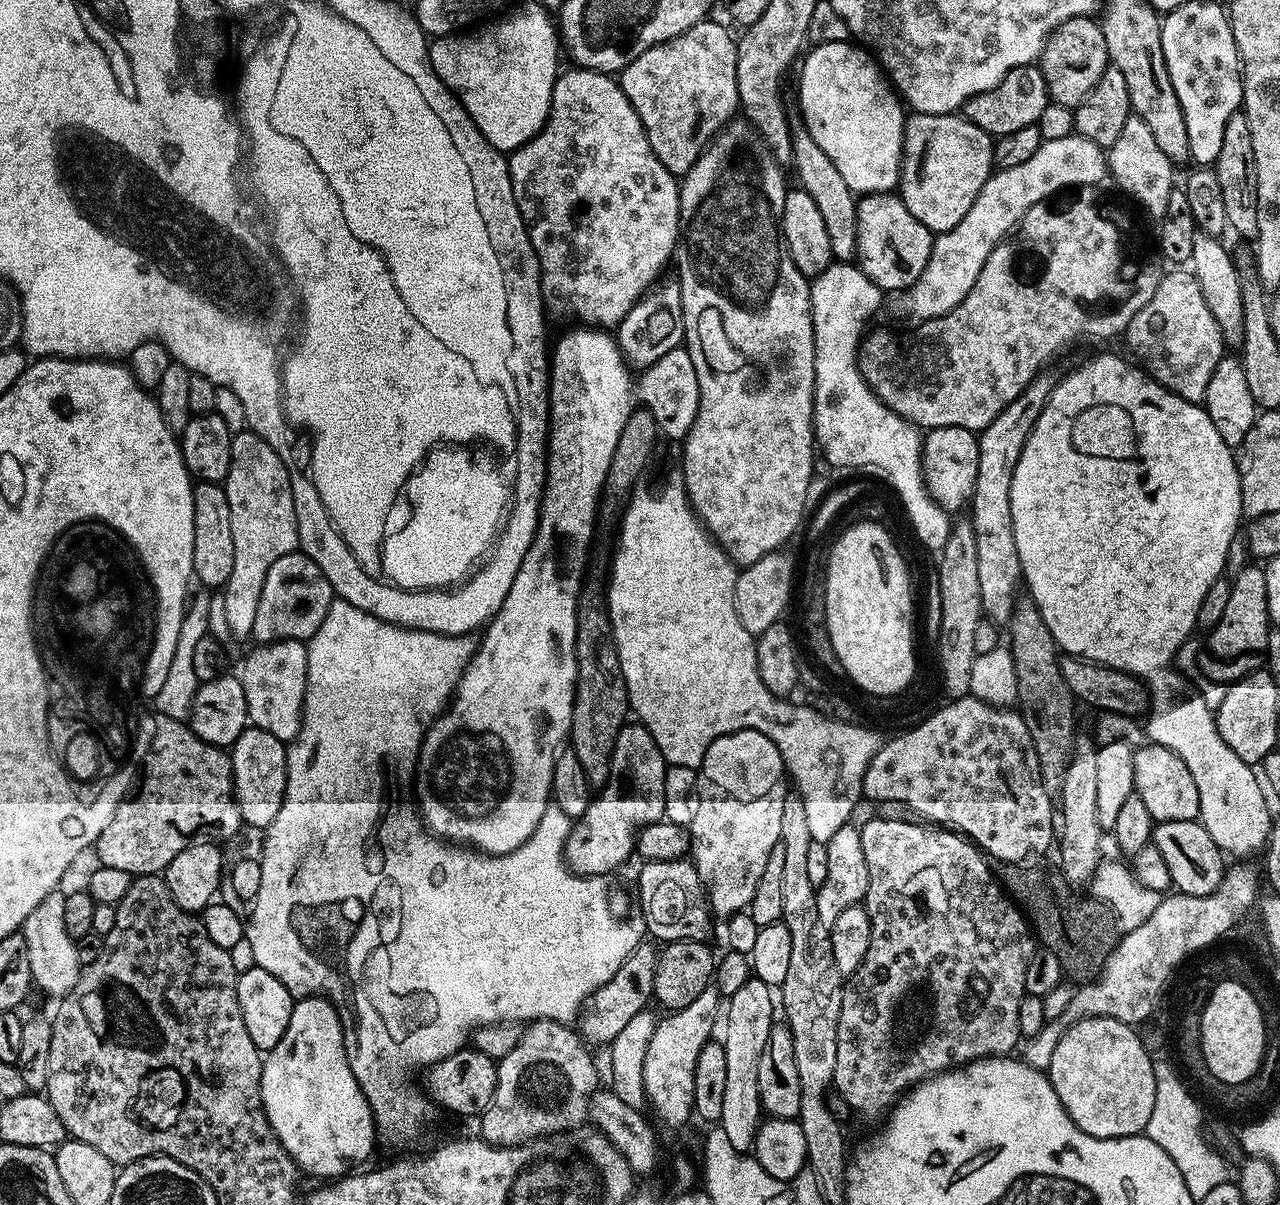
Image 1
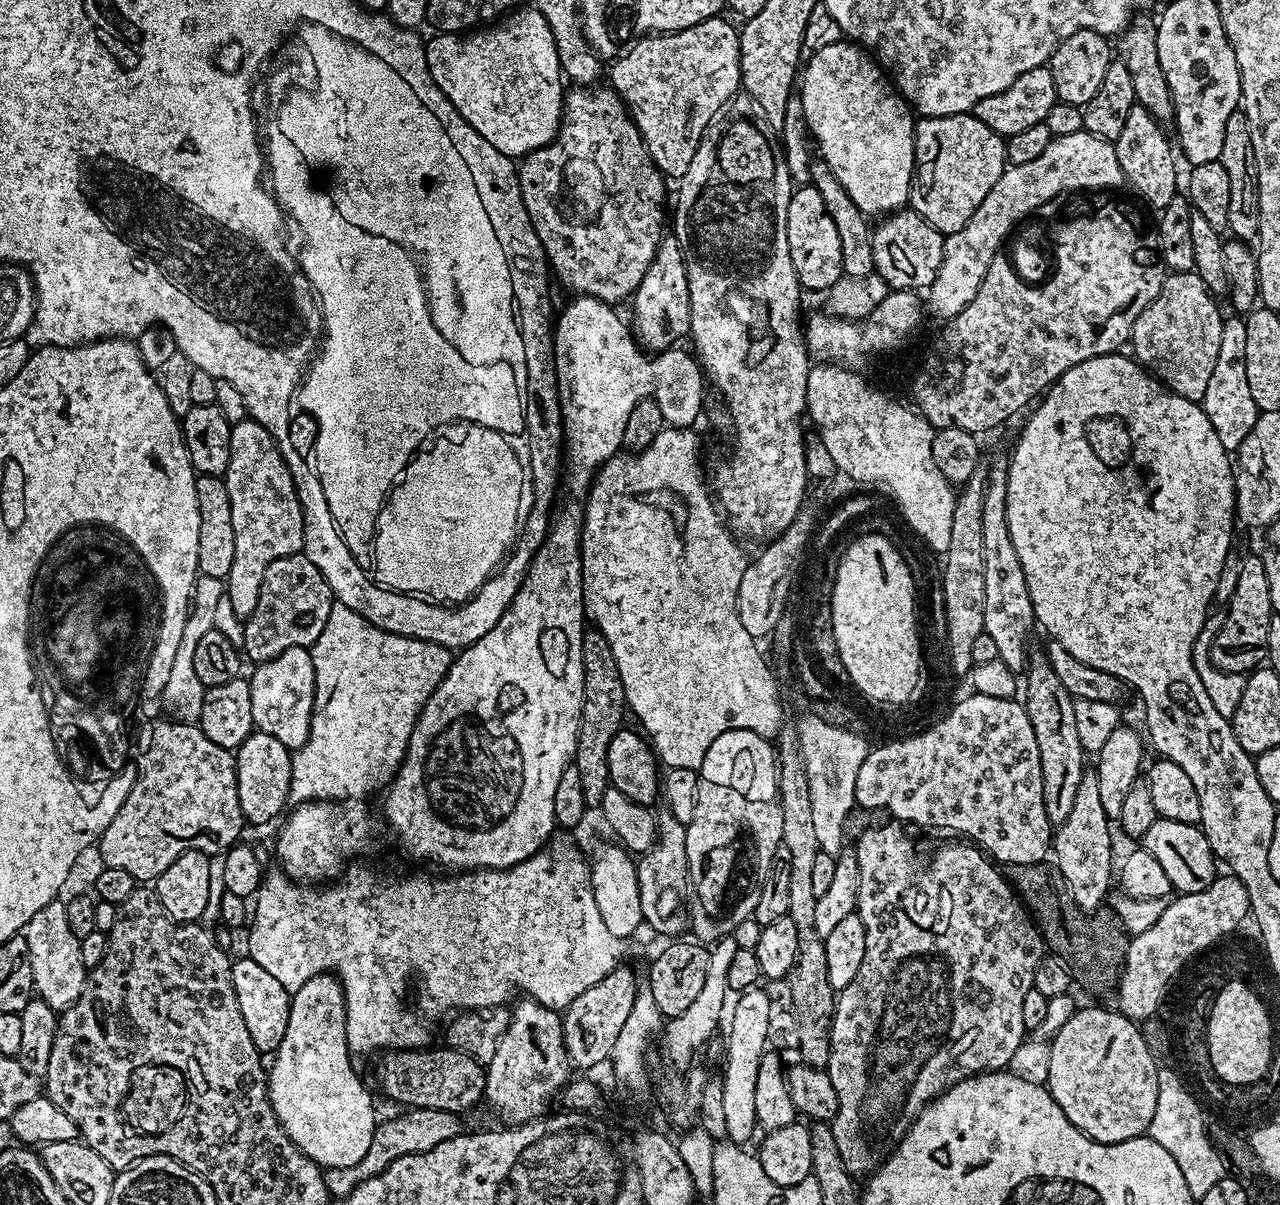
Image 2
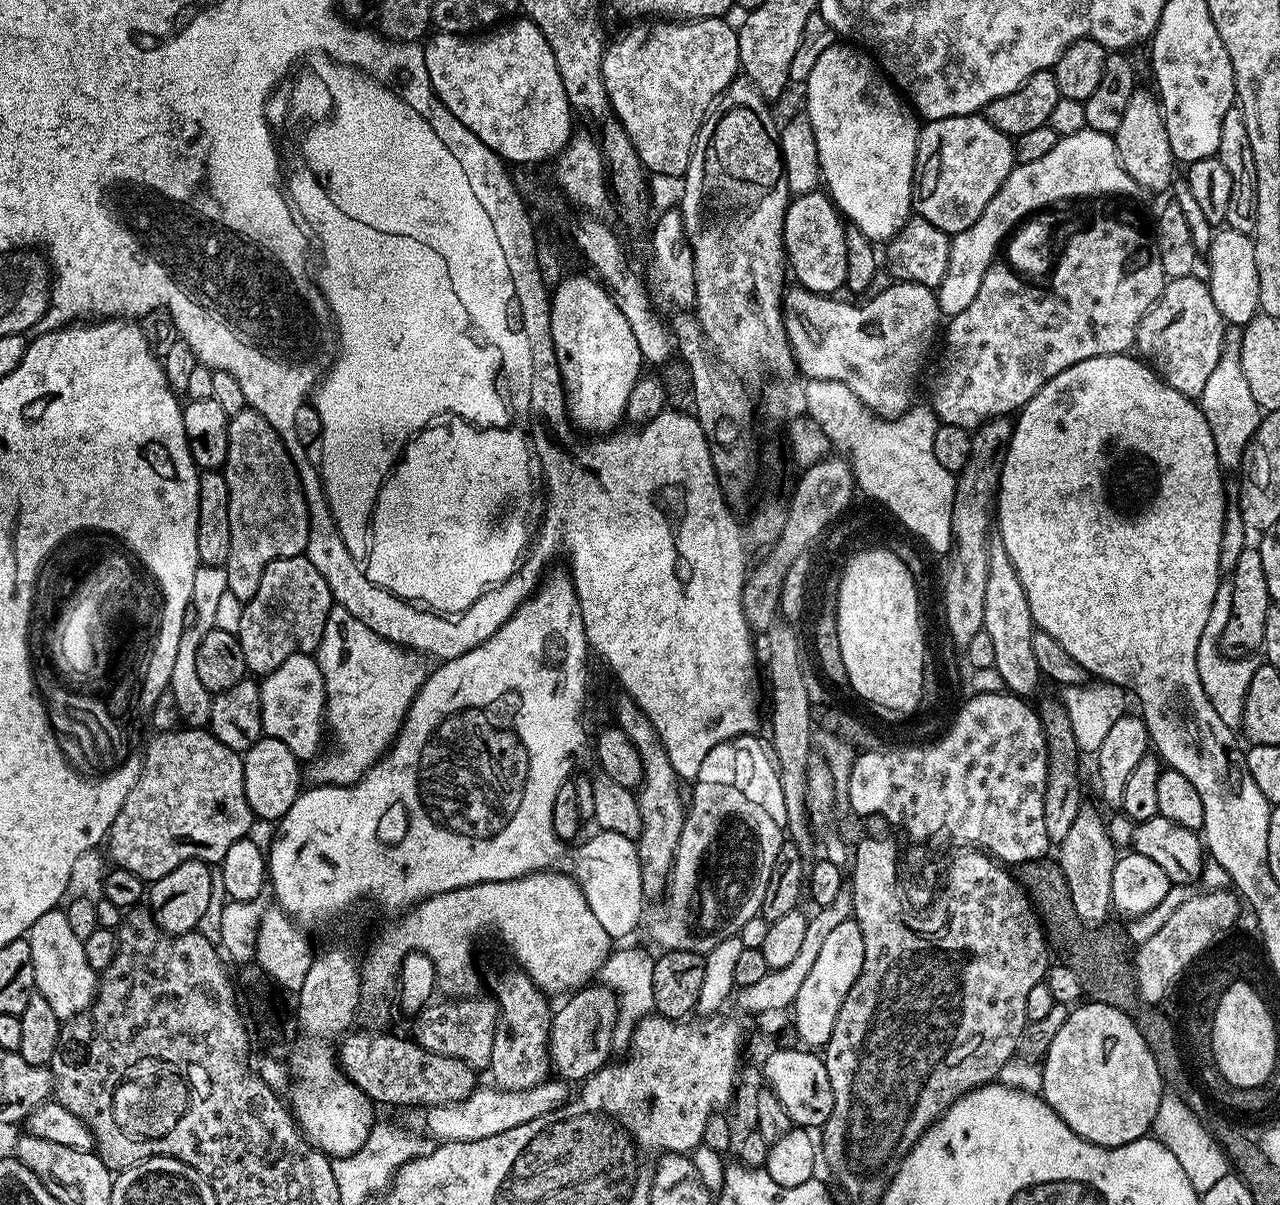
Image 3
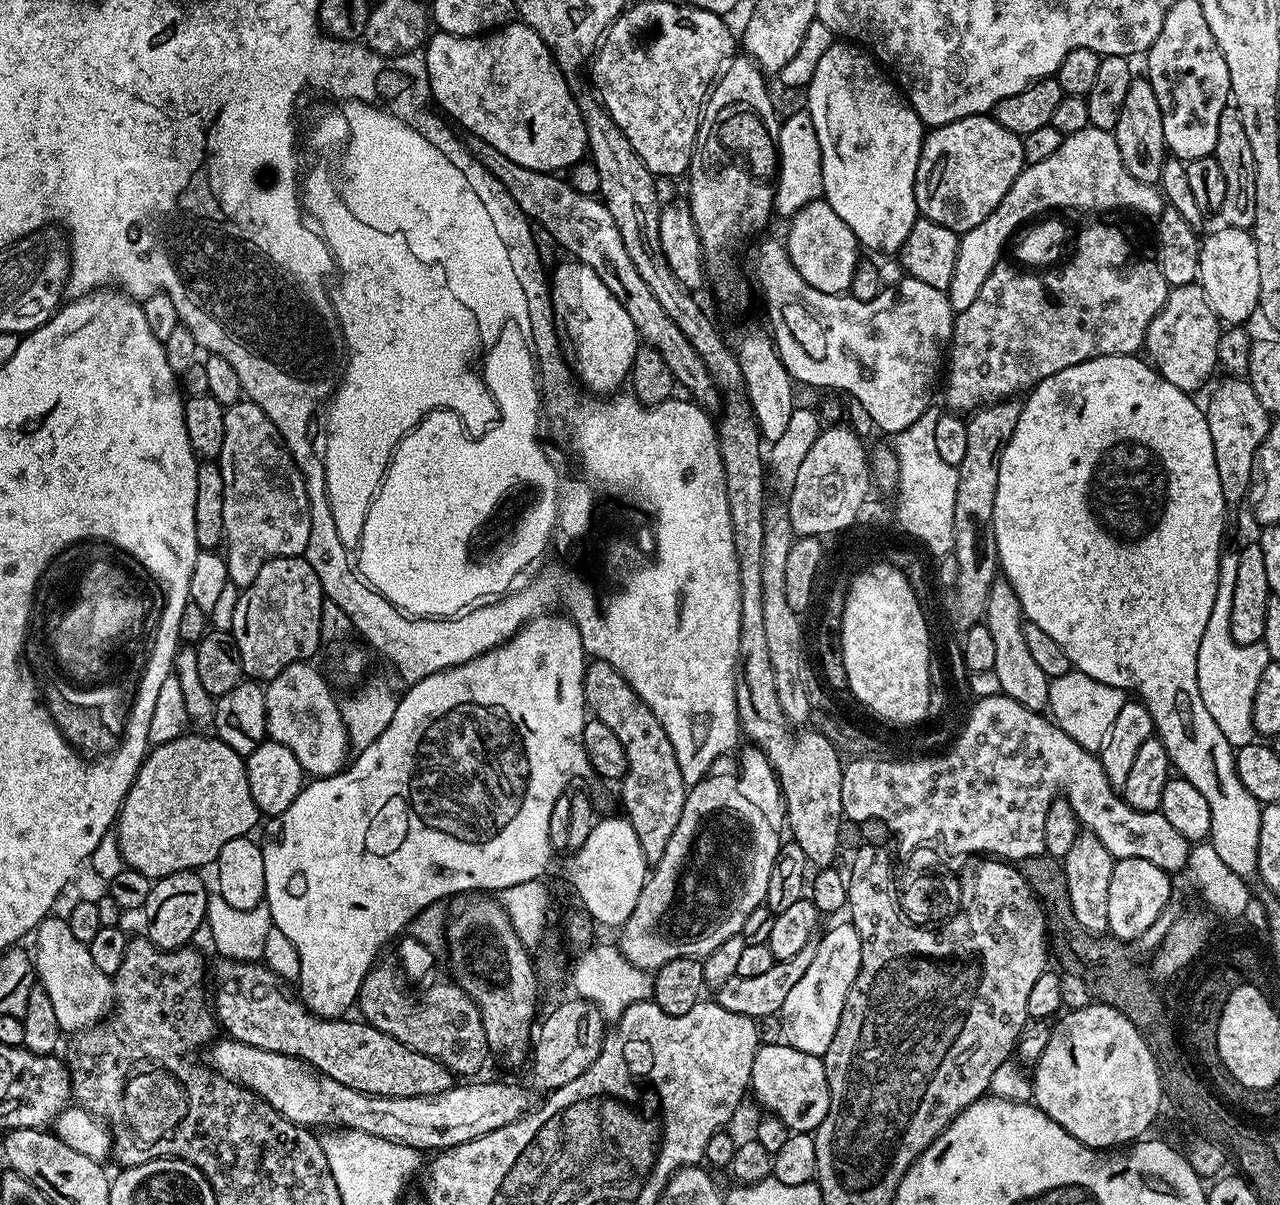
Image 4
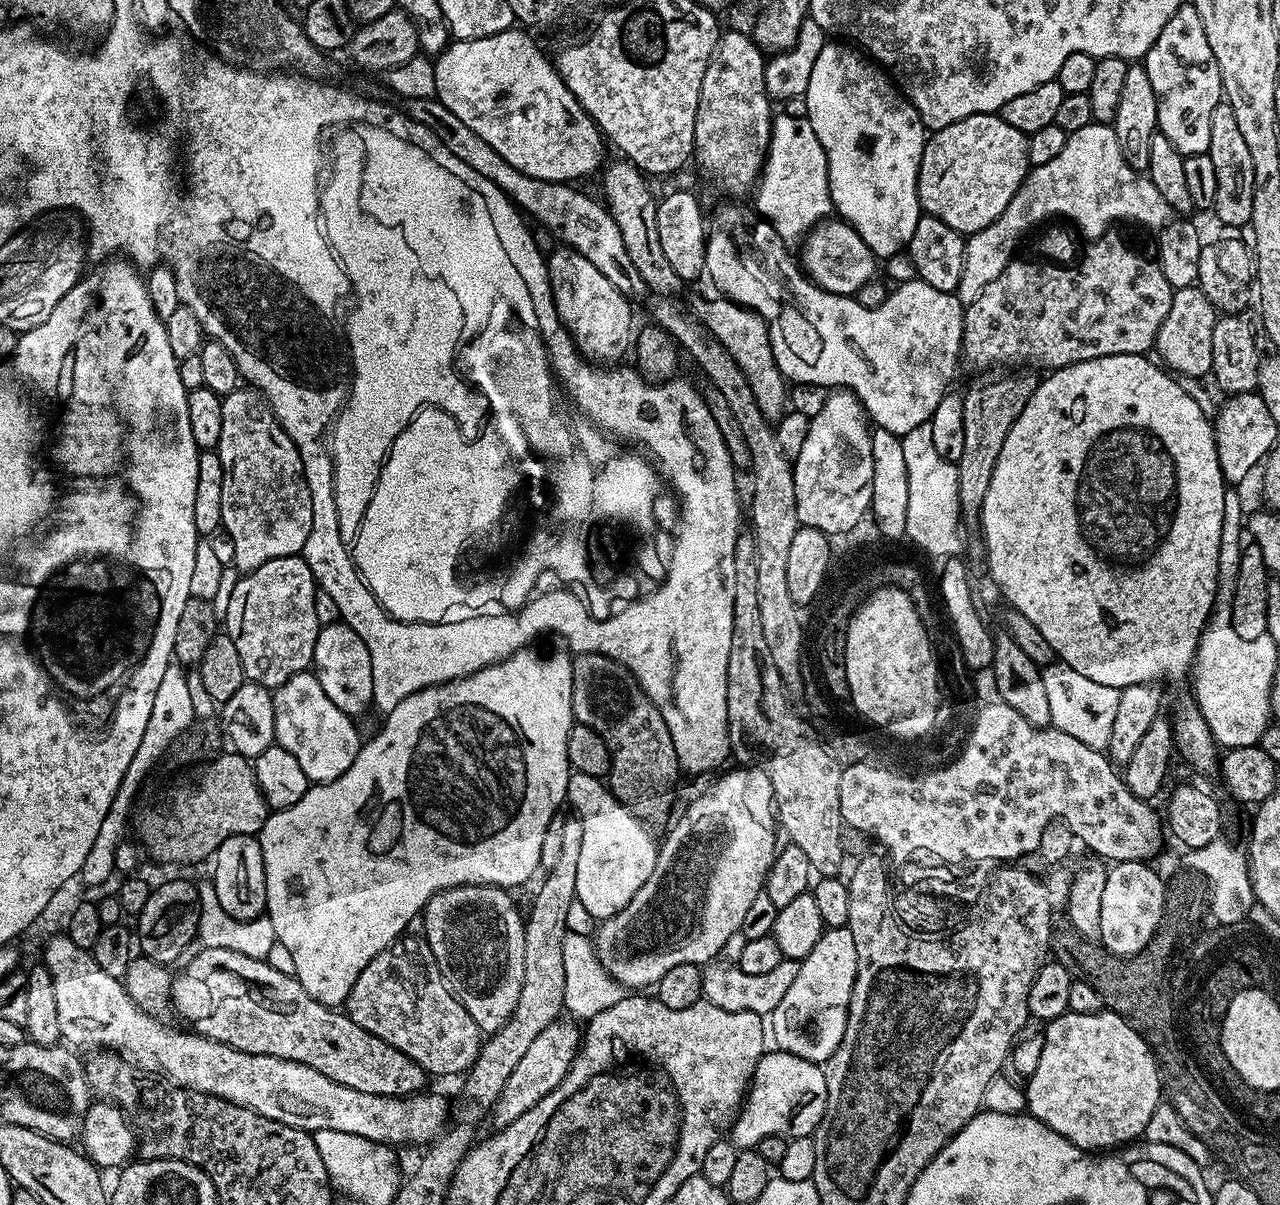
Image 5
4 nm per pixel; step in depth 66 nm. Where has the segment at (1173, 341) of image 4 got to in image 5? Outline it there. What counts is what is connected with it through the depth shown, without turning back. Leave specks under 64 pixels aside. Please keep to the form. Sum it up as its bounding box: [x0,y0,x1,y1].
[1154,286,1218,377]

